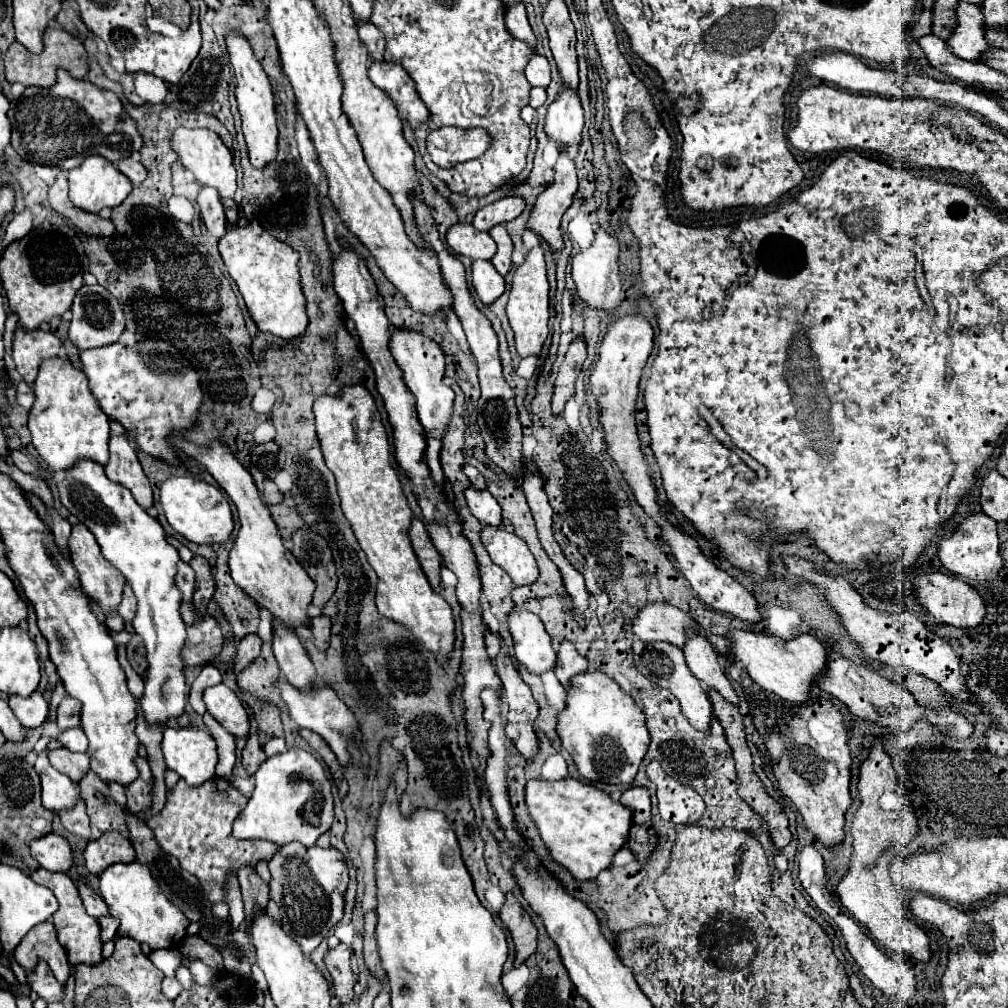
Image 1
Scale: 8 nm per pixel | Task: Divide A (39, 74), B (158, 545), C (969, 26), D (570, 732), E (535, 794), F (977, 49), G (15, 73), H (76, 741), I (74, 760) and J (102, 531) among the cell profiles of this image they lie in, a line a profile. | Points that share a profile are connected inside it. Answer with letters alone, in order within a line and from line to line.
A G
B J
C F
D
E
H
I

